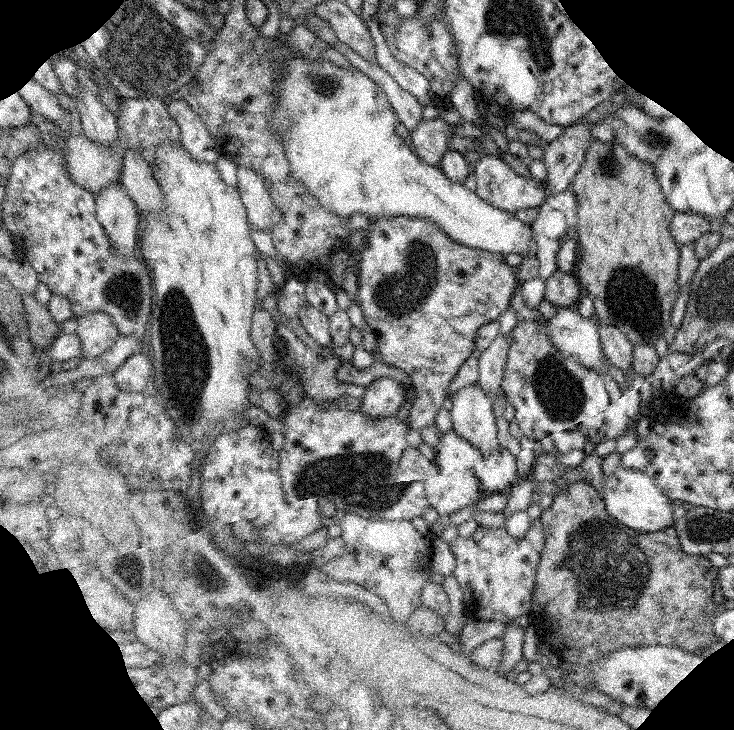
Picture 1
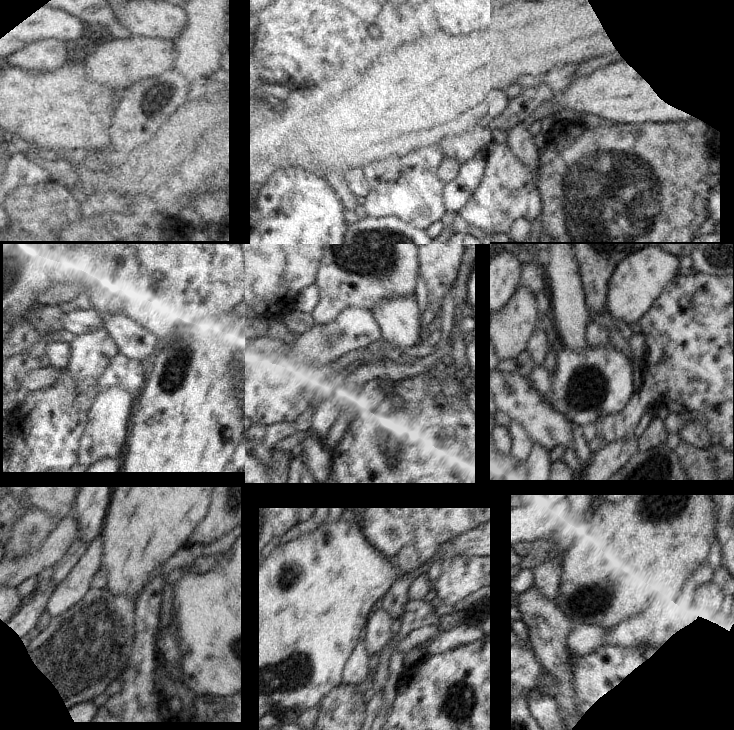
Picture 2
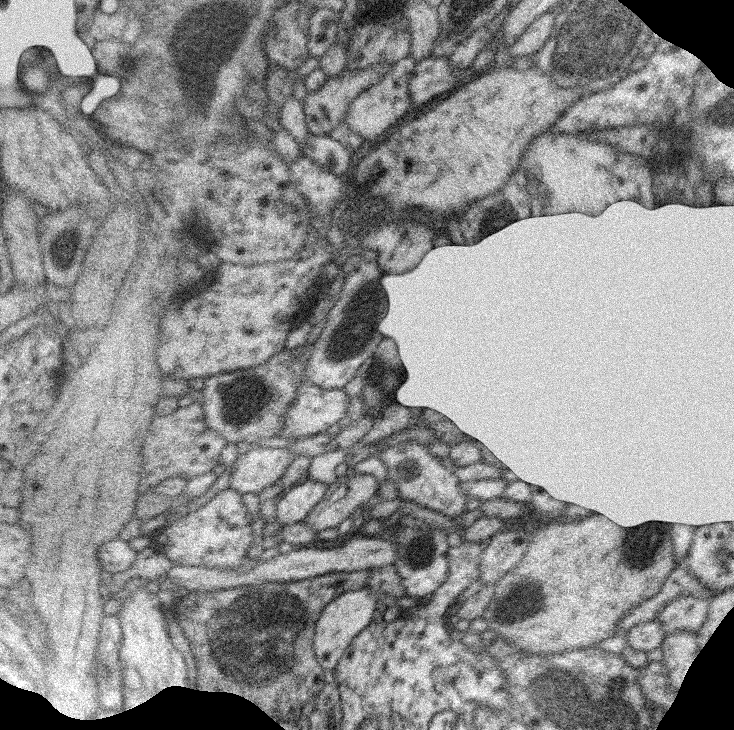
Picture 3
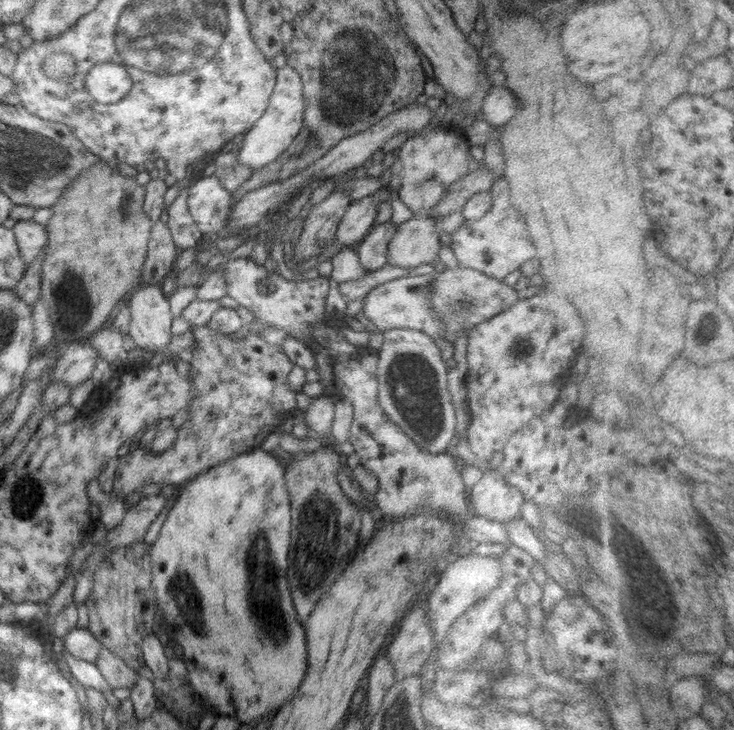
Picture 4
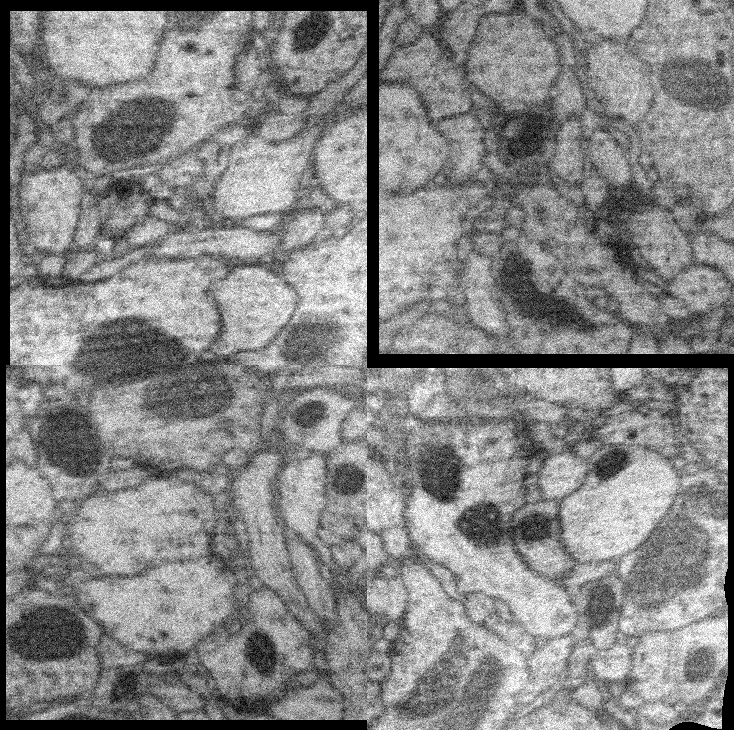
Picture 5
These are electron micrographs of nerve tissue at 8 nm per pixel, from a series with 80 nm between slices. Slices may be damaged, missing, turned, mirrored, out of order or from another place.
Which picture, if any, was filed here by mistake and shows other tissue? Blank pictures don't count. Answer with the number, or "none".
5

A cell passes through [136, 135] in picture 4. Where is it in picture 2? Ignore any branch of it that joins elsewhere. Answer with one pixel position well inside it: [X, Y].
[710, 339]

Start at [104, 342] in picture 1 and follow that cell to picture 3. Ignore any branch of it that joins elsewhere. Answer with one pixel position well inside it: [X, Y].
[322, 110]

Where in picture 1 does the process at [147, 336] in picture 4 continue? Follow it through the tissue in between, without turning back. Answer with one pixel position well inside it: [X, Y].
[337, 128]

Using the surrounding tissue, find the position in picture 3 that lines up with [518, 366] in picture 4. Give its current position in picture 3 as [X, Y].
[244, 313]

